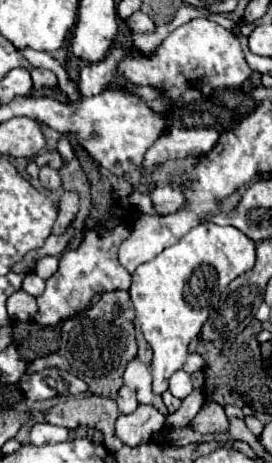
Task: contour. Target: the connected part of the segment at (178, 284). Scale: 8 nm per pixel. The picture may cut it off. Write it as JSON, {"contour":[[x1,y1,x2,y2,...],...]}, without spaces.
{"contour":[[205,222,195,226,177,244,165,248,155,260,141,264,131,274,131,300,143,336,153,348,153,394,167,392,169,378,183,368,187,346,207,322,213,300,221,296,223,288,227,288,231,280,251,270,253,266,255,242,251,238,247,238,235,226,217,226,213,222]]}

